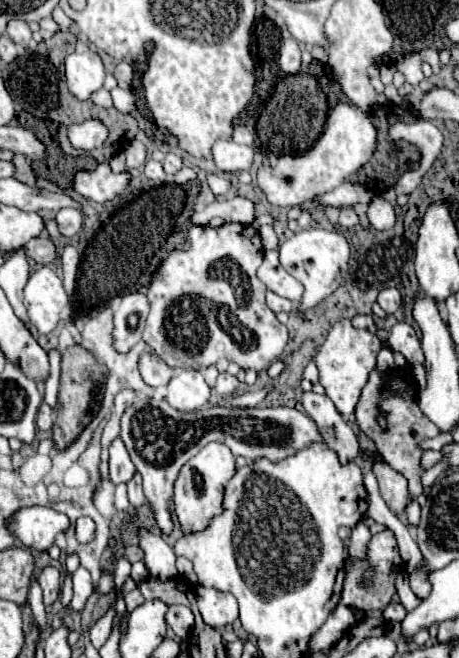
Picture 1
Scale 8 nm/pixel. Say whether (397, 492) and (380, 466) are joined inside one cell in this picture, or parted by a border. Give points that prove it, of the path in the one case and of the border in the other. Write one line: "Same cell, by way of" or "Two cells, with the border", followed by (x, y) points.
Same cell, by way of (394, 478)

